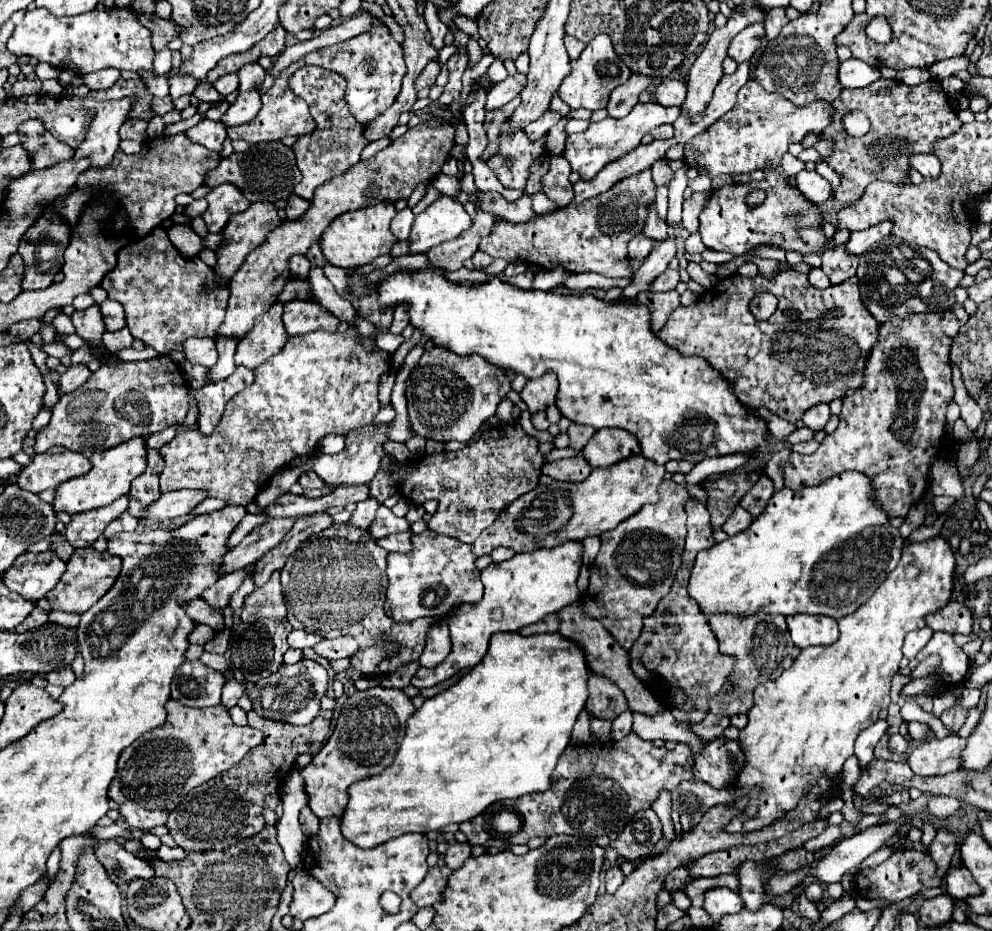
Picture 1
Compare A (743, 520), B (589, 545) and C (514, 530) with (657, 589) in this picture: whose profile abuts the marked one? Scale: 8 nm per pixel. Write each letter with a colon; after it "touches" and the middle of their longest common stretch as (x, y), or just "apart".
A: apart
B: touches (597, 553)
C: touches (638, 510)

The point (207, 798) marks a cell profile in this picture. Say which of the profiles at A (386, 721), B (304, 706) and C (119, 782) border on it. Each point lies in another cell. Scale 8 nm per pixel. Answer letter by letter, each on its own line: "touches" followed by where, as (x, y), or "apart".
A: touches (323, 745)
B: touches (286, 722)
C: touches (220, 772)

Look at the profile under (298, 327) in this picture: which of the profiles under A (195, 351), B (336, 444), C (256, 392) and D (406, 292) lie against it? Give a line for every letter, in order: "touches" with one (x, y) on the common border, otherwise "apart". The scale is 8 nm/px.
A: apart
B: apart
C: touches (313, 331)
D: apart

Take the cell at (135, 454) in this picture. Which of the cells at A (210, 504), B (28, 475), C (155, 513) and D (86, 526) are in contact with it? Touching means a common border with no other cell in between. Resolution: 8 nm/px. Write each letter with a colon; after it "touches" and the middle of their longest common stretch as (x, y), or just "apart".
A: apart
B: touches (79, 475)
C: apart
D: touches (101, 507)

